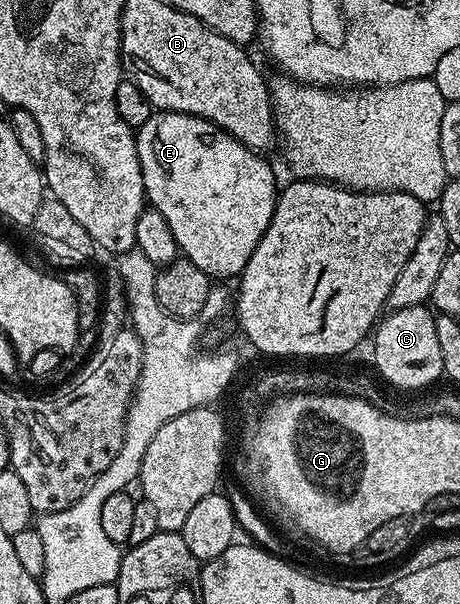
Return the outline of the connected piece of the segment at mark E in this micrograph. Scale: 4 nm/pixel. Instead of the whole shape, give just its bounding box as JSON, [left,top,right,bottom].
[135,112,277,280]

